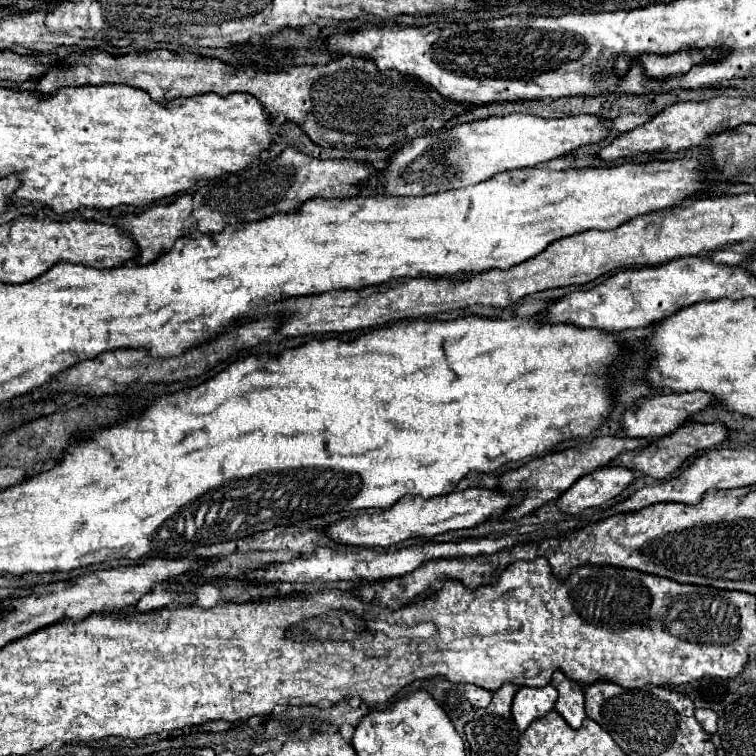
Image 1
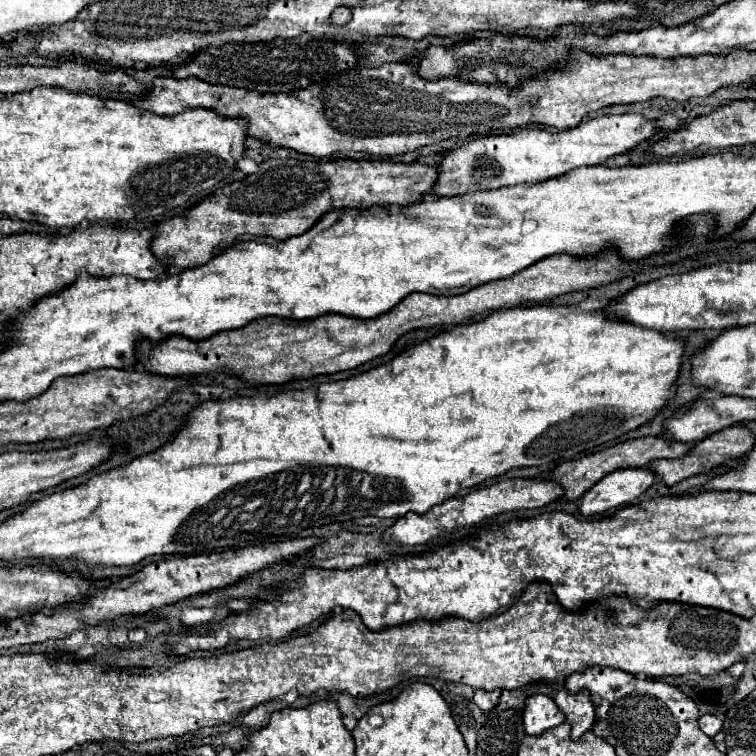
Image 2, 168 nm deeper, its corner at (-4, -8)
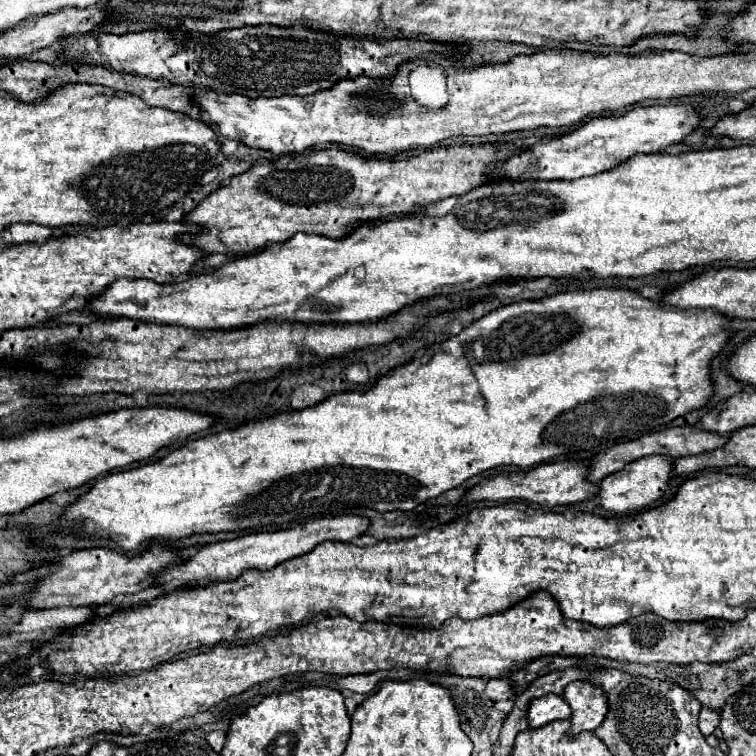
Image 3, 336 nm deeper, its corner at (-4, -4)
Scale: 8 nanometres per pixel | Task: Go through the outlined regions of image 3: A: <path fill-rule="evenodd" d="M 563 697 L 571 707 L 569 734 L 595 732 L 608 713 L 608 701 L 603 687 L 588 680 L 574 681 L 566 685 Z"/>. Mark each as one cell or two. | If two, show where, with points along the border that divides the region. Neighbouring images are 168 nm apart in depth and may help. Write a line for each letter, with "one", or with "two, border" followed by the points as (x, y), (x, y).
A: one

